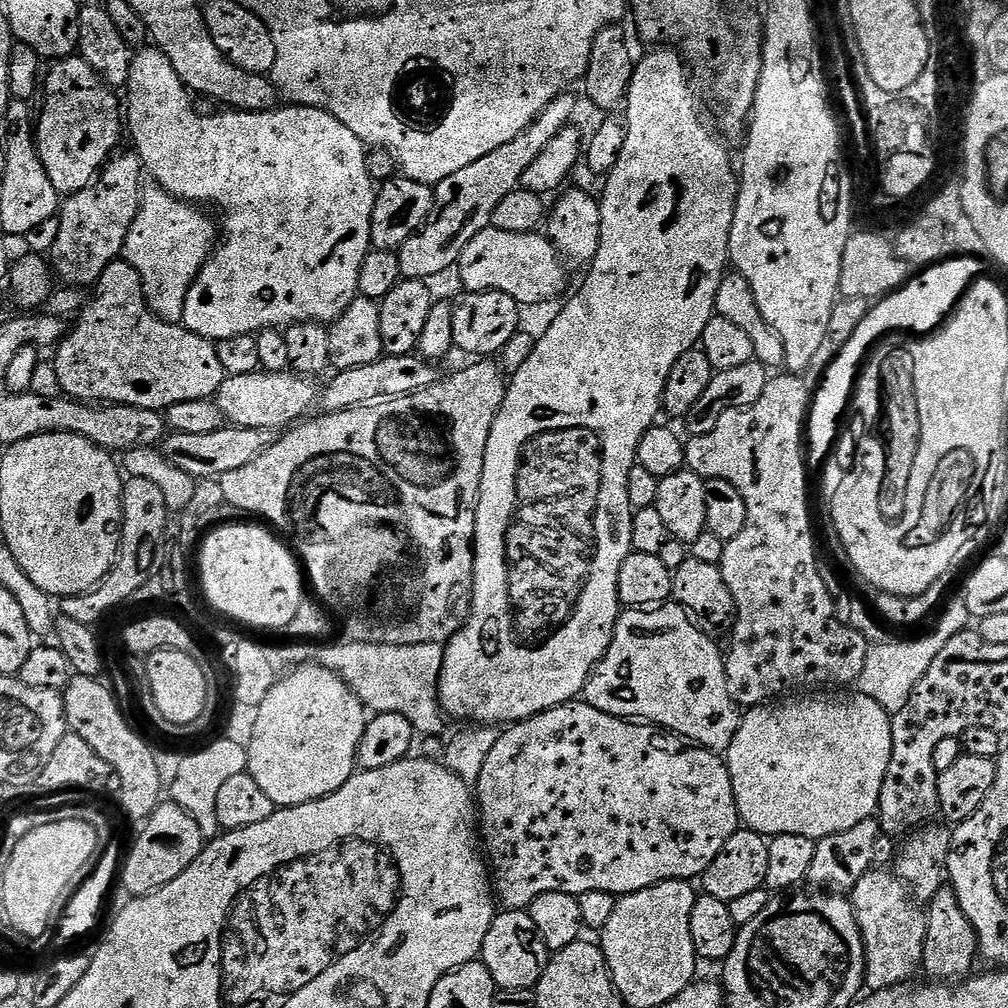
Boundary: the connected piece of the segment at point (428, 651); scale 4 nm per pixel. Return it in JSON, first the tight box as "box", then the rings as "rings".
{"box":[318,643,446,737],"rings":[[[349,643],[347,647],[344,660],[332,660],[328,652],[322,653],[318,660],[344,679],[346,686],[350,686],[353,694],[363,702],[365,709],[376,714],[402,714],[402,718],[410,722],[417,737],[436,736],[443,730],[446,713],[440,706],[440,675],[445,645],[390,646]]]}

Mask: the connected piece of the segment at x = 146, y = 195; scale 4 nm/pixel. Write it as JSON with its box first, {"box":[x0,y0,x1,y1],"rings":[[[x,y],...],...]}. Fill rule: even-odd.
{"box":[122,186,218,324],"rings":[[[148,186],[143,189],[140,198],[140,209],[134,218],[134,226],[130,226],[130,234],[126,234],[122,258],[138,277],[139,291],[143,292],[148,308],[157,320],[165,320],[168,324],[178,324],[184,319],[186,294],[190,294],[190,286],[194,278],[202,270],[218,243],[218,224],[215,219],[207,216],[207,211],[197,205],[179,200],[164,188]]]}

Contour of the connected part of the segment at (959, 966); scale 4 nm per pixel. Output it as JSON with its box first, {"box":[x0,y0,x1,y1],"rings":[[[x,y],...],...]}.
{"box":[923,886,979,983],"rings":[[[943,886],[929,901],[926,908],[927,930],[926,942],[923,943],[924,974],[929,979],[941,983],[960,982],[967,979],[973,972],[974,960],[979,955],[977,932],[973,924],[963,914],[957,896],[950,886]]]}

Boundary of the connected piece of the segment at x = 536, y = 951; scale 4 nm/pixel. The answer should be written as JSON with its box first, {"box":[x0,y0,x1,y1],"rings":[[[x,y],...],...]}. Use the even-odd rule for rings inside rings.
{"box":[482,910,550,991],"rings":[[[504,910],[496,917],[486,934],[482,962],[490,970],[497,989],[518,991],[520,988],[535,989],[536,983],[546,970],[550,953],[542,942],[534,922],[524,910]]]}

